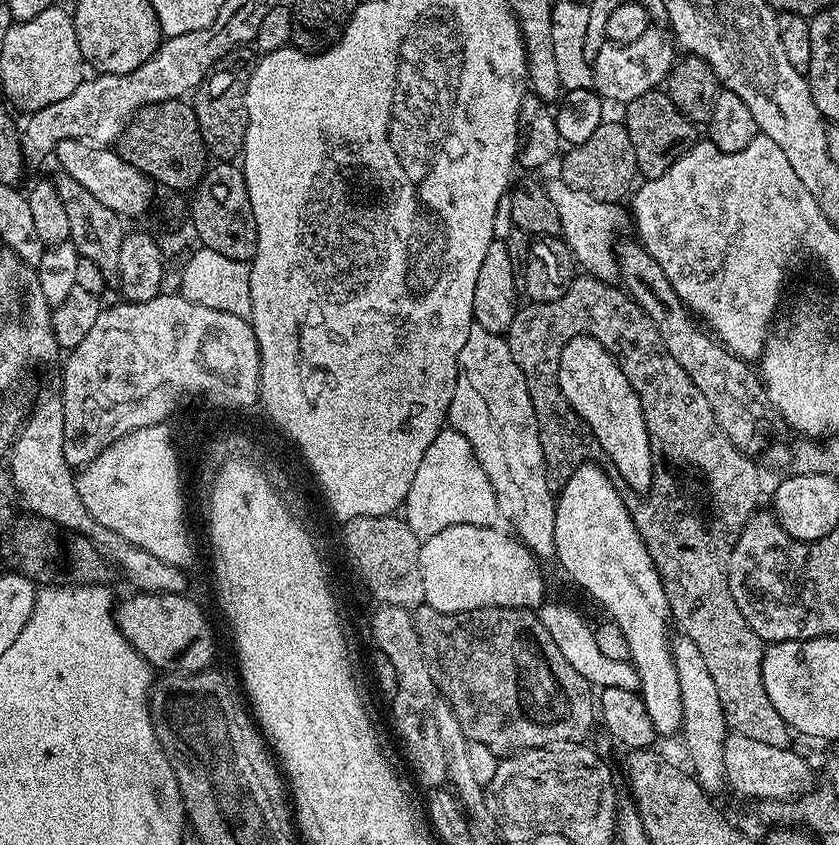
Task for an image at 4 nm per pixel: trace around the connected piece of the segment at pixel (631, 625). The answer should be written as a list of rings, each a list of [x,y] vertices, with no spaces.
[[[585,462],[576,468],[556,496],[555,559],[560,560],[561,566],[568,571],[569,578],[578,587],[585,588],[612,615],[609,617],[622,630],[622,634],[626,634],[626,642],[630,646],[630,662],[640,675],[638,691],[644,699],[646,714],[650,714],[650,722],[654,722],[656,731],[661,737],[672,736],[675,732],[677,735],[684,722],[684,711],[682,690],[678,686],[678,670],[674,666],[670,635],[668,636],[670,613],[666,590],[646,550],[646,542],[642,542],[634,526],[621,489],[616,489],[617,481],[611,475],[608,477],[598,465],[592,463]]]

